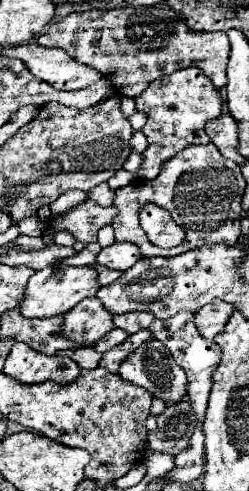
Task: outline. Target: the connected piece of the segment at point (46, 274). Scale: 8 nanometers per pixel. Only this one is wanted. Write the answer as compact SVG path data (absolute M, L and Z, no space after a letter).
M58 263L46 269L36 271L26 287L24 299L22 299L22 315L24 317L54 317L68 313L74 305L78 305L86 297L96 297L100 285L98 285L98 271L94 267L72 267L66 263Z

